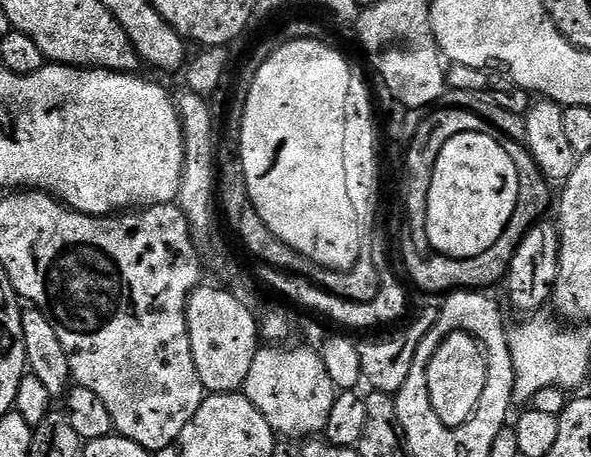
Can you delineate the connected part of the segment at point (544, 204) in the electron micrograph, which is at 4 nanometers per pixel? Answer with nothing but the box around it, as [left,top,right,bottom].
[461,140,555,290]

